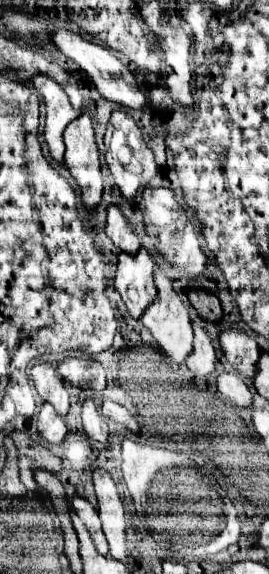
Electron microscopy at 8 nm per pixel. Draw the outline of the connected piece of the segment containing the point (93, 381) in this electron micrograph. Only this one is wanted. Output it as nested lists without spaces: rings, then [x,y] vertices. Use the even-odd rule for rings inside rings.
[[[65,358],[57,364],[57,372],[63,380],[79,388],[103,390],[107,384],[103,366],[91,358]]]

